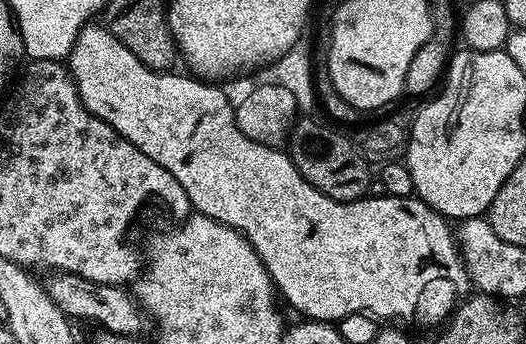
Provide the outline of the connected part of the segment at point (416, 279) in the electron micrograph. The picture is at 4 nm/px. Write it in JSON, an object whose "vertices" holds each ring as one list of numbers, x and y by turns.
{"vertices":[[96,21,89,22,88,26,76,35,72,51,66,60,66,66,72,76,74,90,80,94,80,100,86,110,94,117,106,121,106,125,110,125,119,135,126,137,138,149,142,149,142,153,146,153,146,157,158,161,158,165,162,165,162,169,166,169,166,173,170,173,174,177,174,181,178,181,178,185,182,185,182,189,186,189,189,204,199,214,208,215,214,221,224,223,227,227,232,227,233,230,237,231,239,235,243,235,249,245,258,253,262,265,266,265,273,283,276,284,279,298,283,302,285,299,294,310,301,311,304,314,301,316,305,320,339,321,354,313,367,313,380,321,383,319,412,319,416,315,418,326,437,326,436,328,439,328,469,294,468,270,464,268,464,258,460,256,460,245,456,242,453,228,445,216,439,215,432,207,425,205,419,197,399,199,393,195,384,195,379,197,380,199,372,199,373,197,356,199,353,203,340,203,337,199,326,197,321,191,314,189,314,185,306,182,302,173,298,173,291,158,283,150,250,141,241,133,236,124,233,100,228,100,227,93,220,88,223,86,215,85,213,82,205,81,199,77,193,77,188,73,176,75,177,73,151,71,149,67,142,65,142,61,138,61,138,57,134,57,134,53,130,53,130,49,126,49,126,45,122,45,122,41,118,41,118,37,114,37,114,33,110,33,107,27]]}

